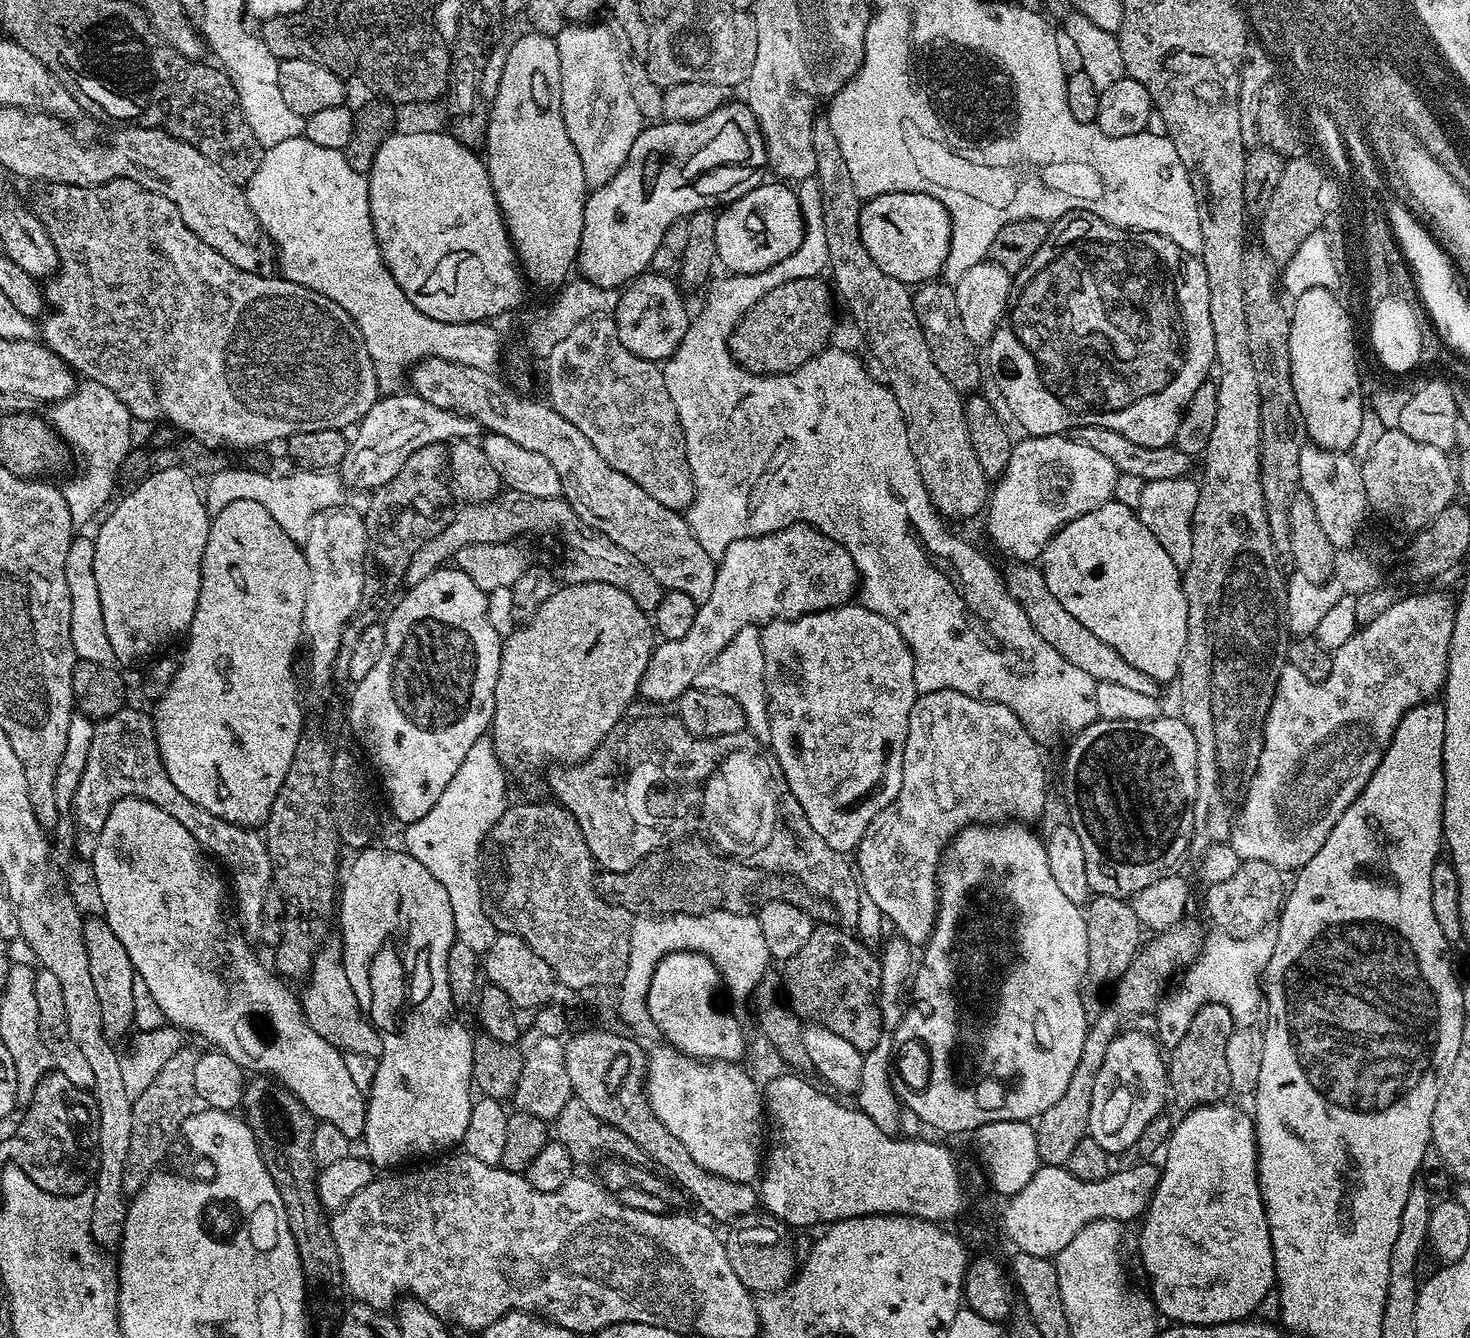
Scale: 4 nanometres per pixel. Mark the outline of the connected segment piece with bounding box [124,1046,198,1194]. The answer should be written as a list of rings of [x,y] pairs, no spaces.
[[[183,1046],[161,1066],[153,1082],[132,1102],[130,1122],[130,1154],[126,1154],[124,1171],[125,1193],[134,1194],[168,1156],[172,1143],[181,1135],[186,1118],[191,1116],[198,1101],[194,1090],[194,1066],[198,1062],[197,1049]]]

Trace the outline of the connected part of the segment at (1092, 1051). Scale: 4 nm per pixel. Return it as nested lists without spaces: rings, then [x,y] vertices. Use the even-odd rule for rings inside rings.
[[[1185,918],[1173,928],[1168,928],[1165,932],[1157,932],[1148,939],[1141,943],[1130,966],[1116,981],[1114,985],[1116,993],[1112,996],[1112,1005],[1109,1008],[1107,1005],[1101,1011],[1099,1018],[1089,1023],[1088,1033],[1082,1042],[1082,1054],[1078,1057],[1078,1066],[1074,1066],[1074,1074],[1070,1077],[1062,1098],[1058,1098],[1058,1102],[1054,1102],[1054,1106],[1050,1106],[1050,1110],[1046,1110],[1035,1121],[1041,1165],[1067,1165],[1074,1146],[1078,1146],[1078,1142],[1082,1142],[1082,1138],[1088,1135],[1094,1078],[1102,1066],[1102,1058],[1106,1058],[1106,1046],[1110,1046],[1110,1042],[1121,1031],[1120,1019],[1123,1016],[1144,1016],[1147,1012],[1148,1015],[1155,1013],[1162,997],[1169,991],[1174,977],[1183,973],[1188,965],[1196,961],[1196,955],[1200,953],[1200,948],[1206,939],[1206,932],[1203,932],[1191,918]]]

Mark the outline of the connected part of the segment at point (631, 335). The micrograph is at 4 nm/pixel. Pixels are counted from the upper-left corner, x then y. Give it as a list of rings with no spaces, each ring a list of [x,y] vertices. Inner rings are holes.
[[[651,270],[634,277],[630,283],[624,285],[614,319],[618,326],[618,338],[622,346],[630,350],[630,354],[663,362],[672,357],[674,350],[678,350],[690,323],[690,311],[684,305],[679,291],[681,289],[671,275]]]

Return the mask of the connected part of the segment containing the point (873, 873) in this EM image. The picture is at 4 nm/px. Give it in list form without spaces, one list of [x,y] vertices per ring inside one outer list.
[[[949,688],[917,695],[910,710],[898,798],[866,826],[866,834],[862,834],[860,844],[854,849],[854,864],[863,895],[872,899],[873,906],[896,927],[897,933],[907,933],[908,896],[937,895],[938,869],[957,832],[981,822],[1000,822],[1005,818],[1032,822],[1028,820],[1036,820],[1043,814],[1048,800],[1048,776],[1040,752],[1041,745],[1022,726],[1018,714],[1006,706],[975,700]]]

